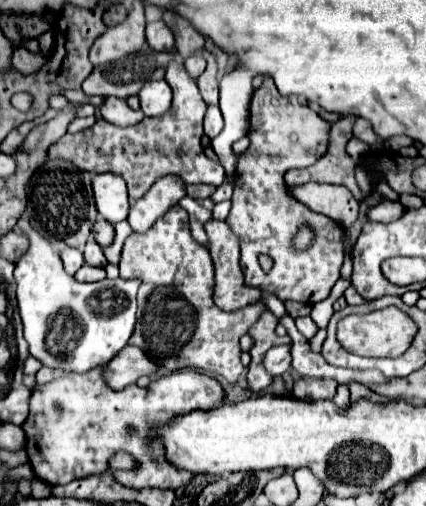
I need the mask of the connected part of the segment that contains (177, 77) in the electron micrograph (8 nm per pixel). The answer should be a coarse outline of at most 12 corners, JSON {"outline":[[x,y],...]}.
{"outline":[[181,62],[173,106],[117,128],[99,118],[47,156],[123,176],[131,200],[163,174],[219,186],[201,136],[207,104]]}

